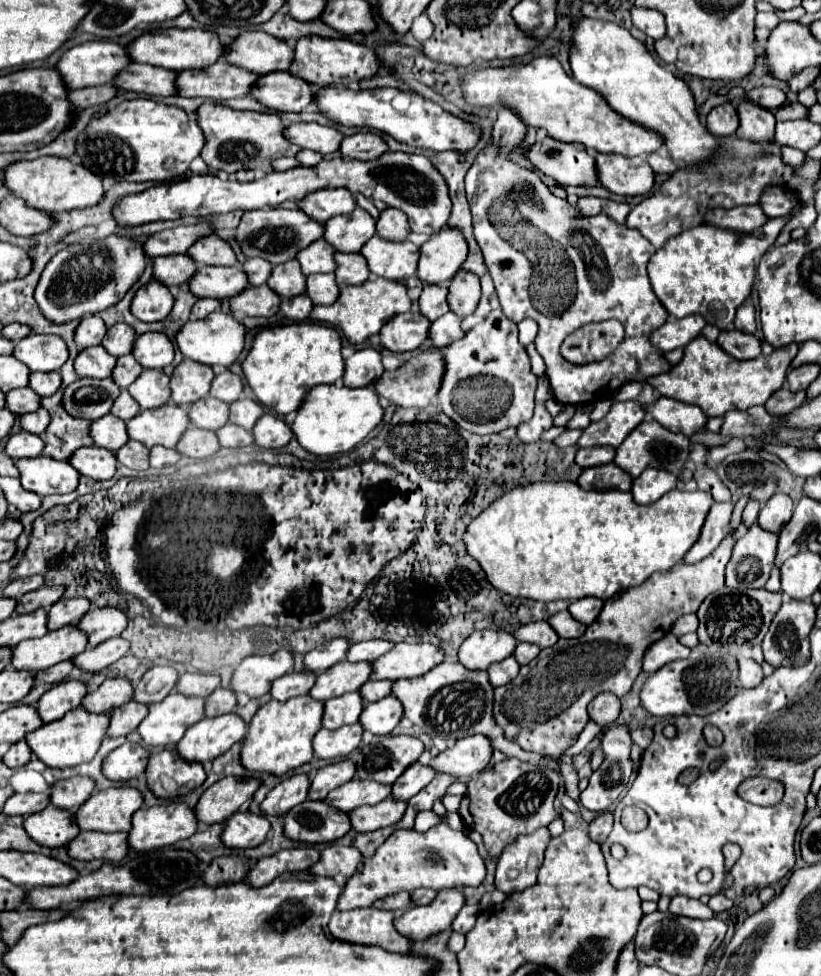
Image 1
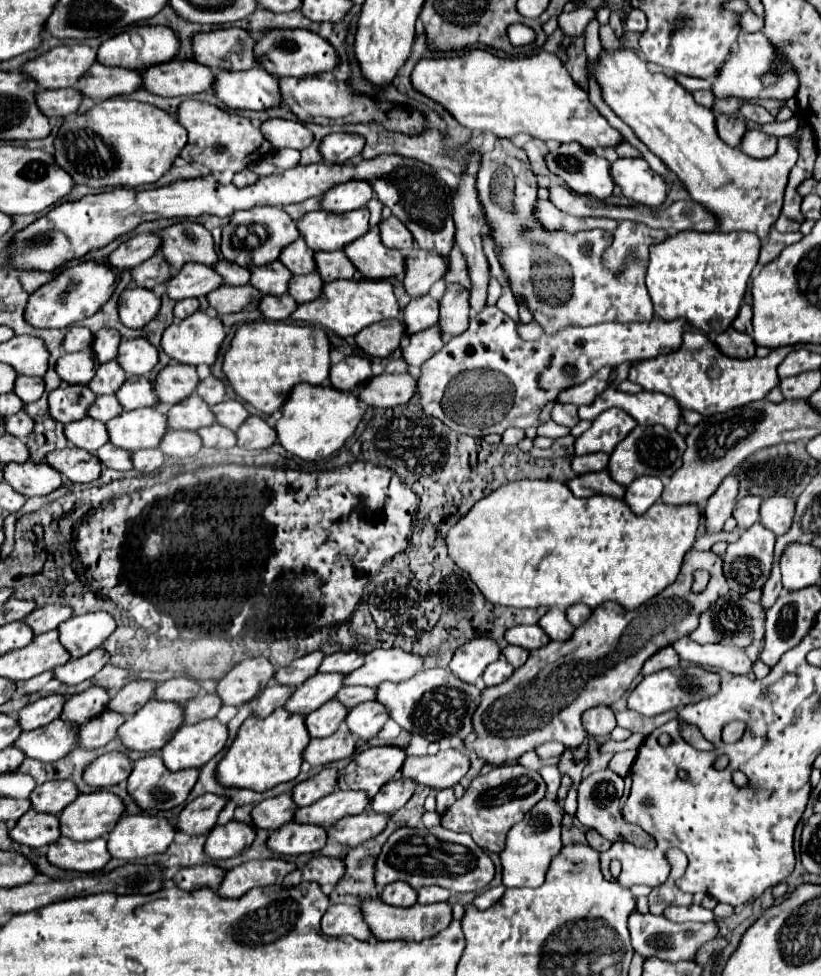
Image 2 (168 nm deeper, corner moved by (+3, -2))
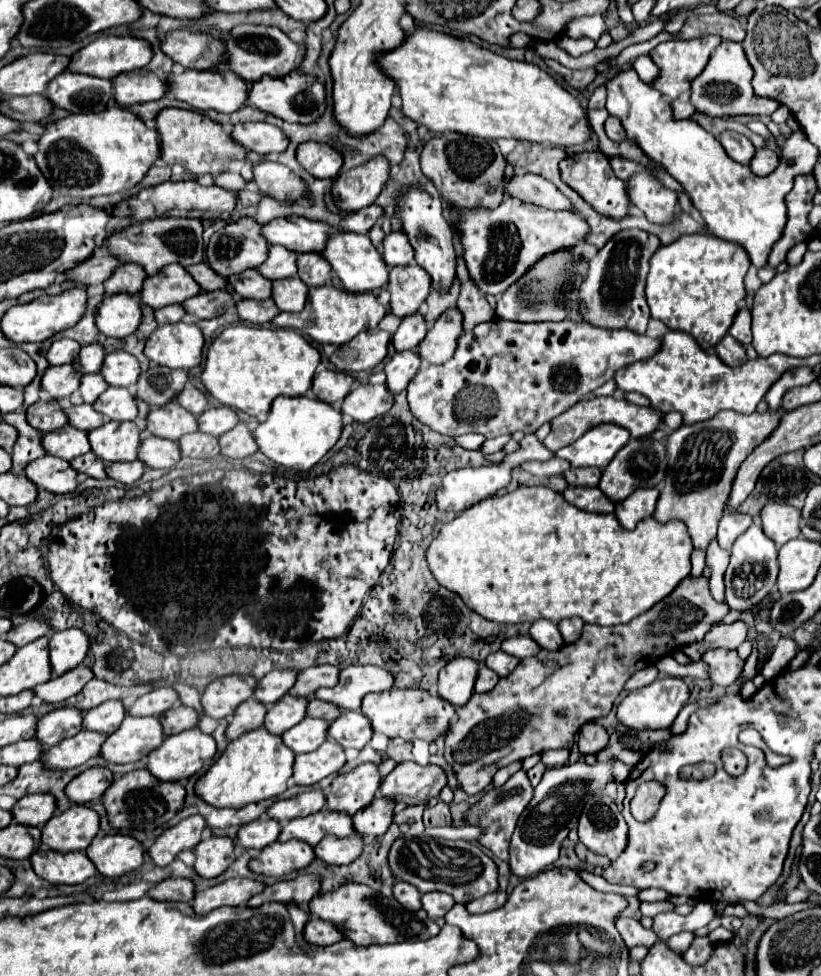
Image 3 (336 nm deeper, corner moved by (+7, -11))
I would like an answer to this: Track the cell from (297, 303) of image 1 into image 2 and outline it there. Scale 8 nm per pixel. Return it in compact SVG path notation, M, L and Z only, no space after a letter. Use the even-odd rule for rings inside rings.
M261 295L261 299L259 299L259 311L265 319L273 319L273 321L289 319L289 315L295 309L297 309L297 303L295 303L295 299L291 299L291 295L281 295L281 297Z

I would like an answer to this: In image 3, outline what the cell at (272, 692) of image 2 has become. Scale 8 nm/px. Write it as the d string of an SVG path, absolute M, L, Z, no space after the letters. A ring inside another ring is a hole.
M251 698L251 700L245 700L235 716L231 718L229 726L227 726L227 738L239 738L241 734L245 732L251 732L251 730L257 730L263 726L263 720L265 720L265 714L267 714L267 706L261 704L259 700Z

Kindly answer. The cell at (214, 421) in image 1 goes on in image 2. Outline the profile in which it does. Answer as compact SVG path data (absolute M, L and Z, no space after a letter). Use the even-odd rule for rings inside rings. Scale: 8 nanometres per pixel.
M195 393L167 411L167 427L171 429L197 431L211 423L215 423L215 415L211 413L211 407L203 403L203 399L199 399L199 395Z

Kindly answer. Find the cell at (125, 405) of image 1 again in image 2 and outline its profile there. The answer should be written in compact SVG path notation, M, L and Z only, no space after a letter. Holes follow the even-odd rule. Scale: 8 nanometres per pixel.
M101 395L101 397L97 397L95 403L89 407L87 415L93 417L93 419L97 419L97 421L107 423L109 419L117 417L121 411L123 411L123 409L121 409L119 401L115 399L115 395Z

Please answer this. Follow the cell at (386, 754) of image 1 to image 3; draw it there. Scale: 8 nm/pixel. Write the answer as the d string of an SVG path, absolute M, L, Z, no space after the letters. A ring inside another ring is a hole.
M371 762L353 768L349 774L339 774L331 784L331 792L327 794L327 806L353 816L371 804L381 780L383 776L379 774L379 766Z

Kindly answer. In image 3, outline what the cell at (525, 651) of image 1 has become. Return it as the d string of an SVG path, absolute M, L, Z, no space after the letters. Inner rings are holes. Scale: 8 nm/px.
M499 650L499 652L493 652L491 656L487 656L485 664L487 664L493 672L497 672L501 678L505 678L505 676L509 676L509 674L517 668L519 660L517 660L515 656L509 656L509 654L505 654L505 652Z

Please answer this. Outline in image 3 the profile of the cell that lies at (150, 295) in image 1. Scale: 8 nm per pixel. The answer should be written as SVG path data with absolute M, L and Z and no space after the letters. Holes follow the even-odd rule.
M115 294L105 296L97 308L97 328L105 336L125 338L133 334L143 320L139 294Z

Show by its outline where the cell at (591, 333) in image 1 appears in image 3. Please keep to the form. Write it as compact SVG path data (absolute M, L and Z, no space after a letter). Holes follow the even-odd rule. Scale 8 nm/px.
M493 318L463 334L451 360L421 368L407 388L407 400L413 416L417 416L425 426L443 436L455 438L475 432L485 438L497 438L501 434L513 434L517 430L531 434L541 424L551 422L555 416L563 414L567 408L587 398L595 388L611 380L619 368L637 360L647 360L655 356L659 348L661 338L651 340L627 328L607 330L583 320L523 324Z

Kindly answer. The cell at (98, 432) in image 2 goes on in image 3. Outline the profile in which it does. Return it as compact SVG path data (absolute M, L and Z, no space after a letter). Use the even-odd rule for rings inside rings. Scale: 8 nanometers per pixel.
M67 424L59 430L47 432L43 436L43 448L51 456L57 456L57 458L63 458L63 460L73 460L77 456L87 454L91 450L91 444L89 444L87 432L77 430L71 424Z

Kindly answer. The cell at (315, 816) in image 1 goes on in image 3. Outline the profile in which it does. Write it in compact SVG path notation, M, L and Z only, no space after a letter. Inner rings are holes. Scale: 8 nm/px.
M287 840L273 842L259 852L257 858L251 860L251 870L261 876L281 878L285 874L307 868L315 860L315 852L303 840Z

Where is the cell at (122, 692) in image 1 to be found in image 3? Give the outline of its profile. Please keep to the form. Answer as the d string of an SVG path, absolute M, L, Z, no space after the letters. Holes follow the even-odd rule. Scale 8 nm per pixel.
M61 706L45 714L37 724L37 738L49 748L83 730L83 710L75 706Z

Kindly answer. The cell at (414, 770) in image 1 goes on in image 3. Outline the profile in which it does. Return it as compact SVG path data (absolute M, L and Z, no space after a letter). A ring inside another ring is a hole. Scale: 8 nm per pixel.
M375 796L375 800L363 808L363 812L357 812L353 816L353 828L361 836L379 836L387 832L391 820L393 820L393 808L395 808L393 798L385 796Z

